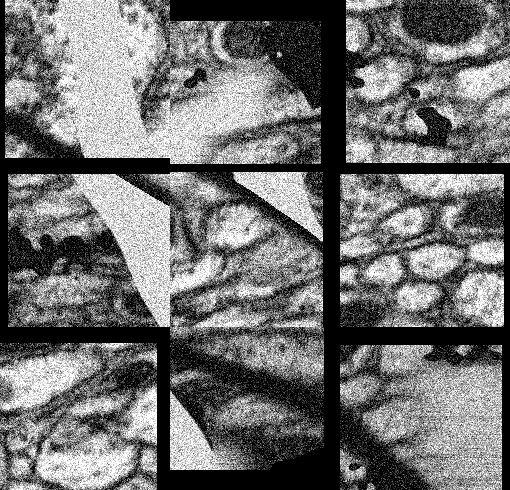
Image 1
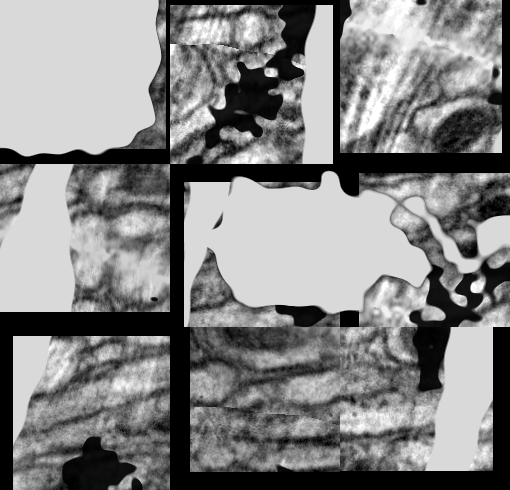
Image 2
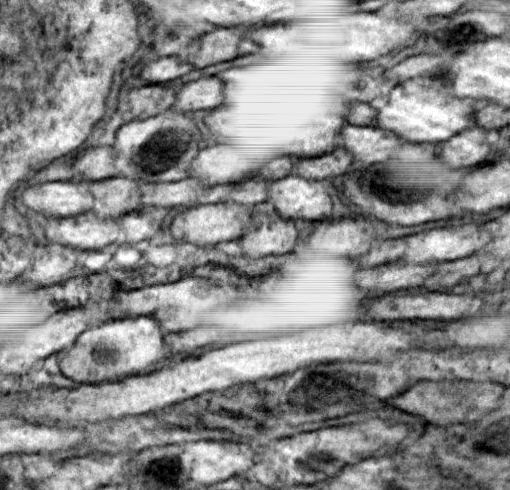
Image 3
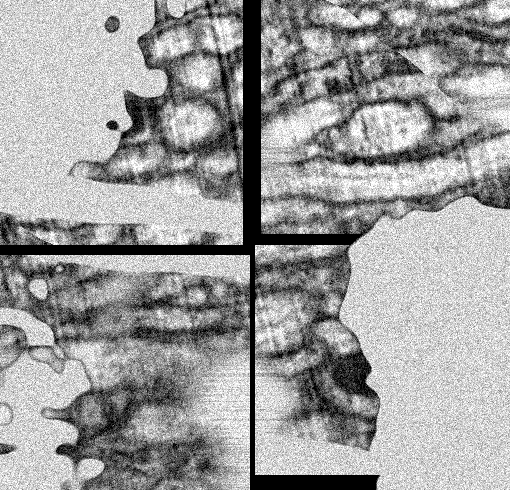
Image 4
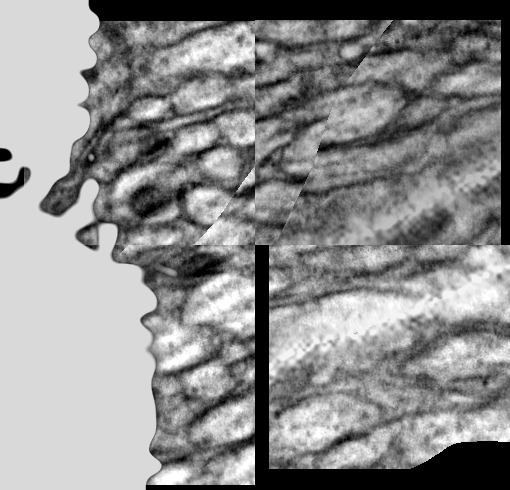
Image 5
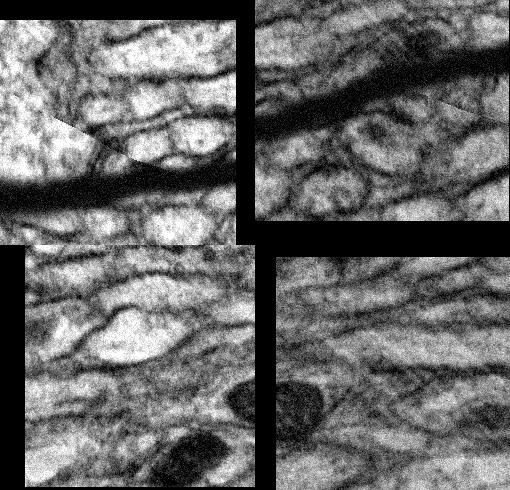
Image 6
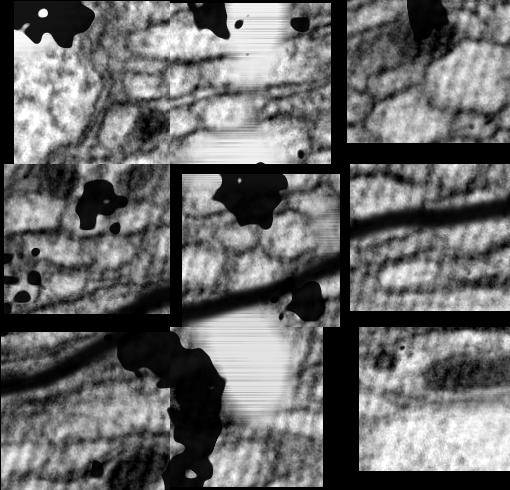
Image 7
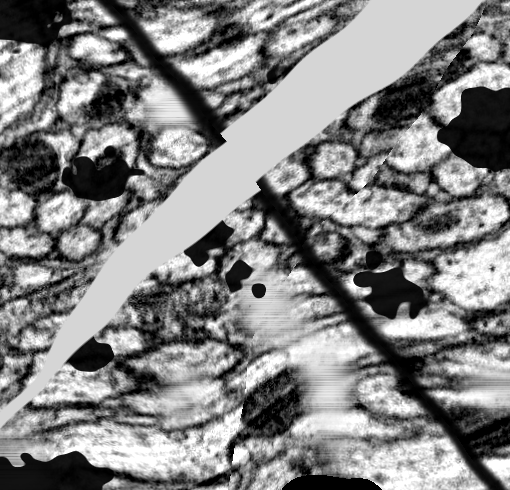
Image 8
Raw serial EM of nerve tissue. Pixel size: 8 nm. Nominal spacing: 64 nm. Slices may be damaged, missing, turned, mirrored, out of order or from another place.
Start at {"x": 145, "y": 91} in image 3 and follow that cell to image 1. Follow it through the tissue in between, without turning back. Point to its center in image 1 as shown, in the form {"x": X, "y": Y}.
{"x": 348, "y": 274}

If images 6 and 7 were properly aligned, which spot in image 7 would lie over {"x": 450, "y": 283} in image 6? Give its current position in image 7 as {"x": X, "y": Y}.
{"x": 413, "y": 244}

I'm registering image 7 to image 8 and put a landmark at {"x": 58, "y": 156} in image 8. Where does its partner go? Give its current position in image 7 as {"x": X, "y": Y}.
{"x": 80, "y": 166}

